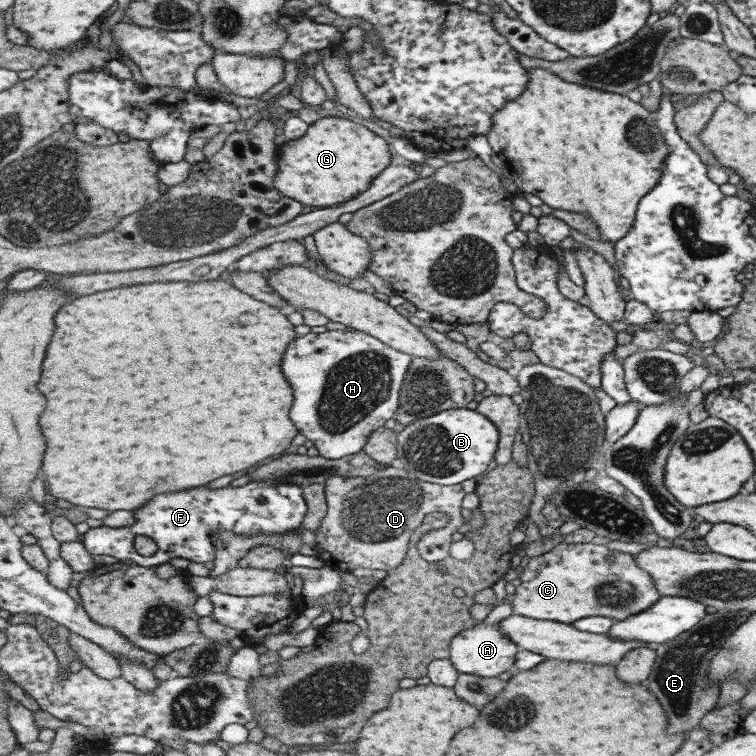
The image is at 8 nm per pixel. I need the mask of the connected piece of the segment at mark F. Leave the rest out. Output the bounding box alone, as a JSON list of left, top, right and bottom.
[81,481,308,568]

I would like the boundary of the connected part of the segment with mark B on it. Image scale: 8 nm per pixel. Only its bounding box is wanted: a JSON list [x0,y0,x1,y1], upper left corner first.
[397,408,500,486]

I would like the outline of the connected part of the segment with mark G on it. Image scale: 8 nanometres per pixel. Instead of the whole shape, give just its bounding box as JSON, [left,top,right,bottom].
[276,116,393,209]

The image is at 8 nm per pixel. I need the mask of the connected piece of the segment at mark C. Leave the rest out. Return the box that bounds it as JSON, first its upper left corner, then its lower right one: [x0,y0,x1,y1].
[510,542,661,624]

